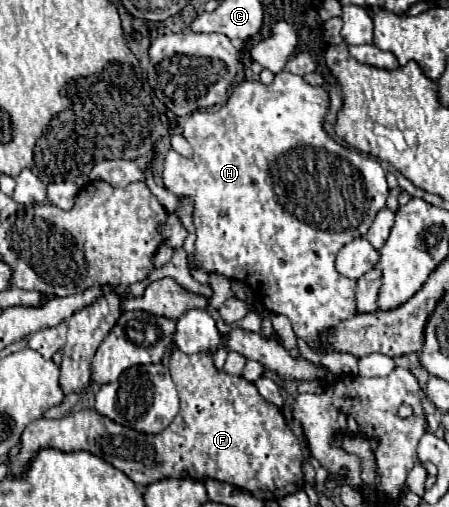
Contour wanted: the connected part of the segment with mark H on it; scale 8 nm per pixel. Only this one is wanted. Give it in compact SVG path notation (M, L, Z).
M285 71L277 73L271 85L263 85L259 81L243 81L233 89L233 93L229 95L229 101L221 109L195 111L193 115L187 117L183 125L183 137L189 141L193 149L193 157L185 159L179 153L169 151L165 157L165 169L163 169L165 189L169 189L177 197L187 197L189 201L193 201L193 225L195 225L197 241L195 241L195 255L189 257L189 263L199 263L207 273L219 273L219 275L225 275L229 279L249 285L255 297L263 303L263 307L269 309L271 313L281 313L289 317L295 335L305 339L311 347L315 347L315 339L319 331L327 331L335 327L339 321L349 319L357 313L355 311L355 281L337 273L335 255L345 243L353 241L355 237L363 237L367 233L377 211L385 207L385 199L389 195L385 171L377 159L357 149L339 145L323 131L323 117L327 113L327 107L329 107L327 91L323 87L311 87L309 83L303 81L303 77L293 75L293 73L285 73Z

